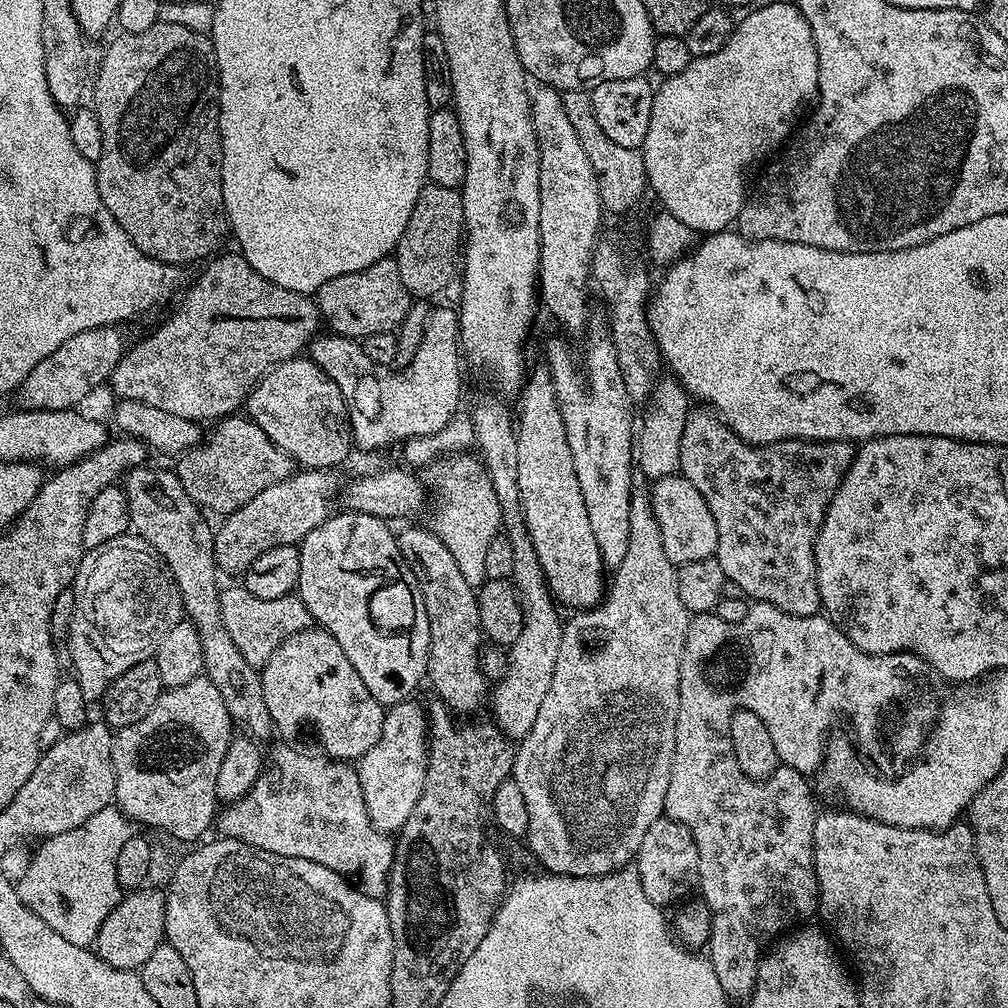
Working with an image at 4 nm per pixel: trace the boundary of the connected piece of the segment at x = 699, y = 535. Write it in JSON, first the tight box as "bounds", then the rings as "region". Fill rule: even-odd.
{"bounds":[650,474,718,566],"region":[[[683,474],[655,481],[650,491],[654,518],[658,518],[658,530],[662,530],[662,547],[666,550],[666,558],[677,566],[713,559],[718,546],[718,526],[714,526],[714,514],[710,514],[706,498],[694,490]]]}

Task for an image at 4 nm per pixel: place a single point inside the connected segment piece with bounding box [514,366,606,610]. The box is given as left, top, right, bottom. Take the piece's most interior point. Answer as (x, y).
(573, 568)

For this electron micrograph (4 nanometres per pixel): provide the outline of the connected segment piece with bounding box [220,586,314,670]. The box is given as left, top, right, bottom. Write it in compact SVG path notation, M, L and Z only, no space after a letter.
M242 586L228 589L225 587L220 593L220 602L226 630L230 632L238 650L245 656L246 662L259 670L263 669L270 654L278 650L285 638L313 627L314 624L311 614L296 594L282 598L254 598L254 594L250 594L250 590Z

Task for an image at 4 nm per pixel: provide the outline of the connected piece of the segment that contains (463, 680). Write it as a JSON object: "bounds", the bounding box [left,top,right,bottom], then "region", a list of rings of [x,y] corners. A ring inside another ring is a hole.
{"bounds":[396,527,486,712],"region":[[[431,527],[399,529],[396,541],[406,566],[410,566],[414,574],[414,582],[418,582],[418,590],[422,590],[422,602],[430,622],[427,683],[432,683],[435,699],[443,702],[449,712],[476,712],[480,703],[486,700],[486,673],[482,667],[482,633],[476,592],[458,571],[450,550],[442,546]]]}

